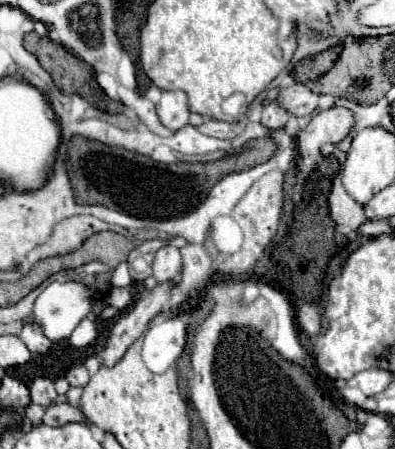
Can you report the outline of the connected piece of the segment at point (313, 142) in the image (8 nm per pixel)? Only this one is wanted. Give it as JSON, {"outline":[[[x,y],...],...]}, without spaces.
{"outline":[[[343,107],[315,113],[309,125],[297,135],[297,177],[305,179],[315,169],[321,159],[321,145],[343,141],[349,135],[351,127],[353,115]]]}

